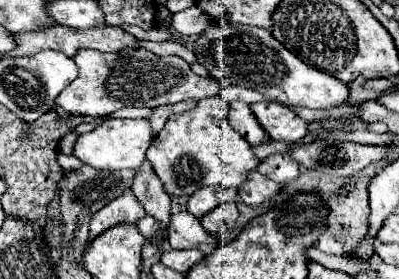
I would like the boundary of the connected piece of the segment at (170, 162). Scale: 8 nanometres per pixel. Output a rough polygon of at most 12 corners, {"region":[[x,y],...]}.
{"region":[[221,97],[173,115],[147,159],[169,197],[257,167]]}

